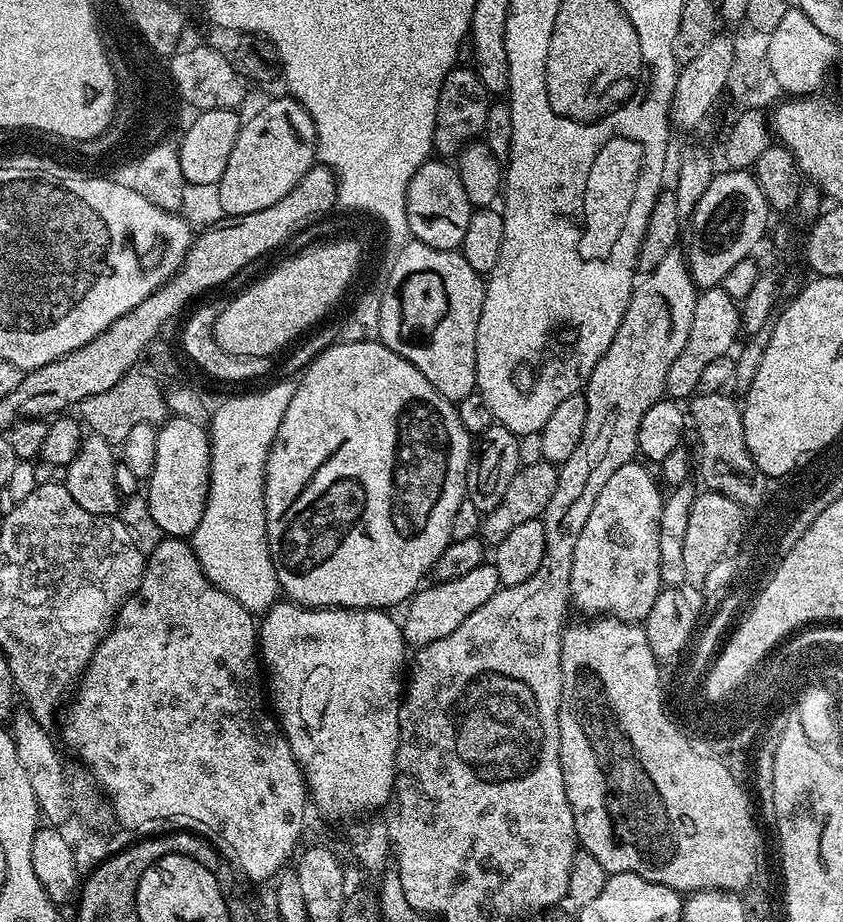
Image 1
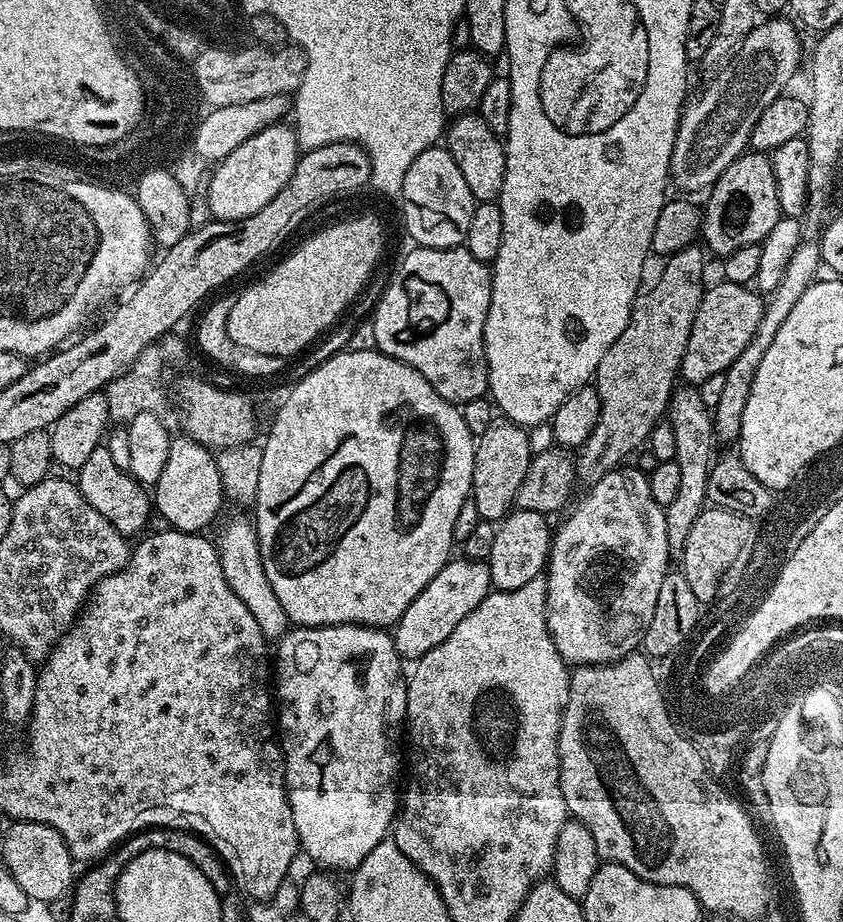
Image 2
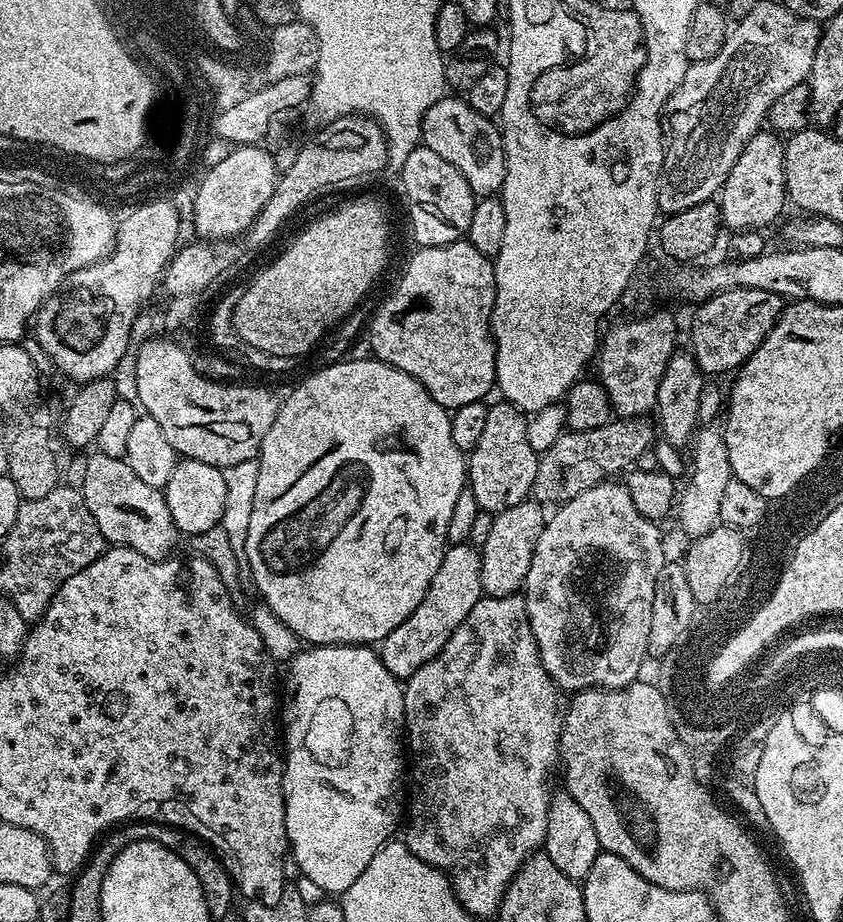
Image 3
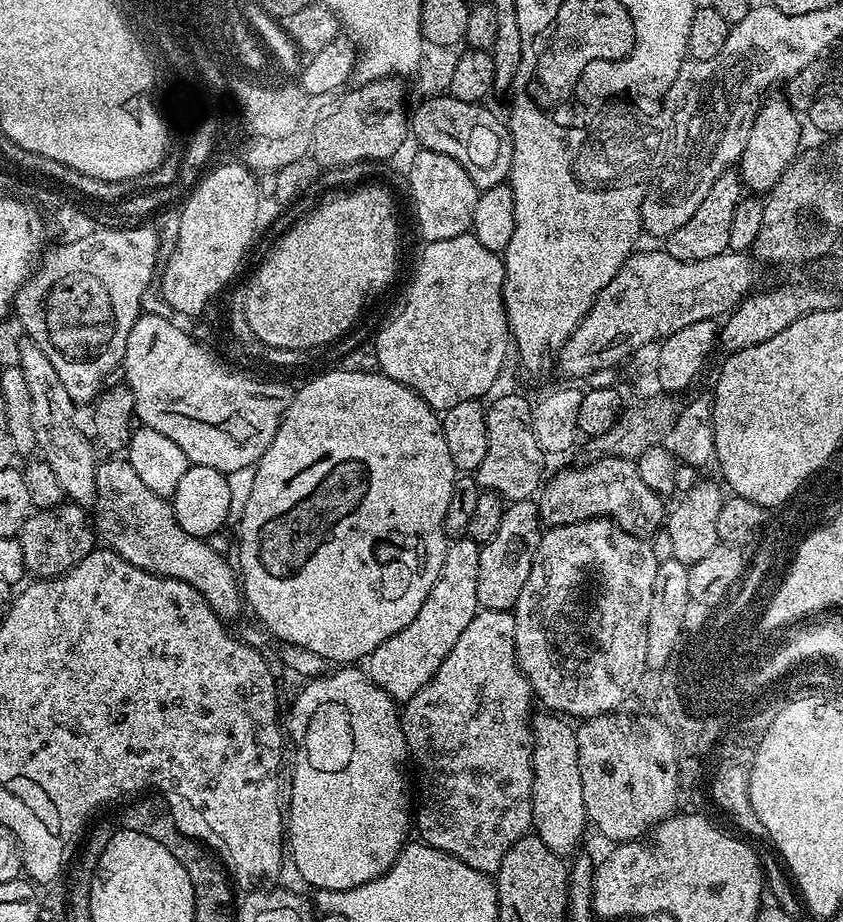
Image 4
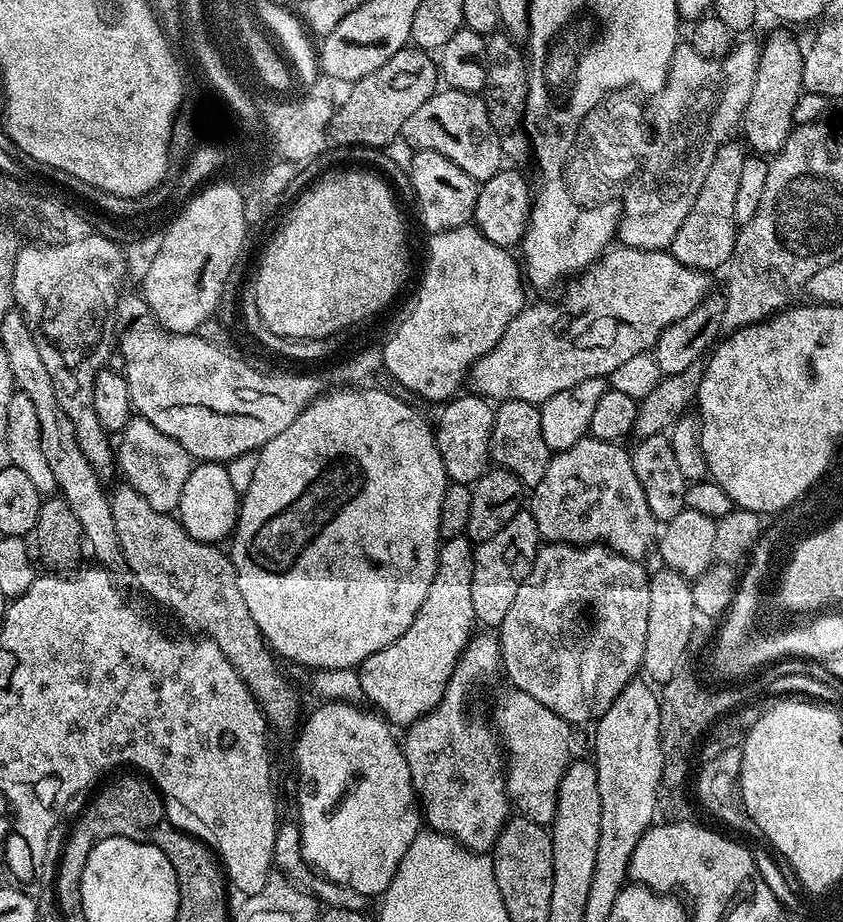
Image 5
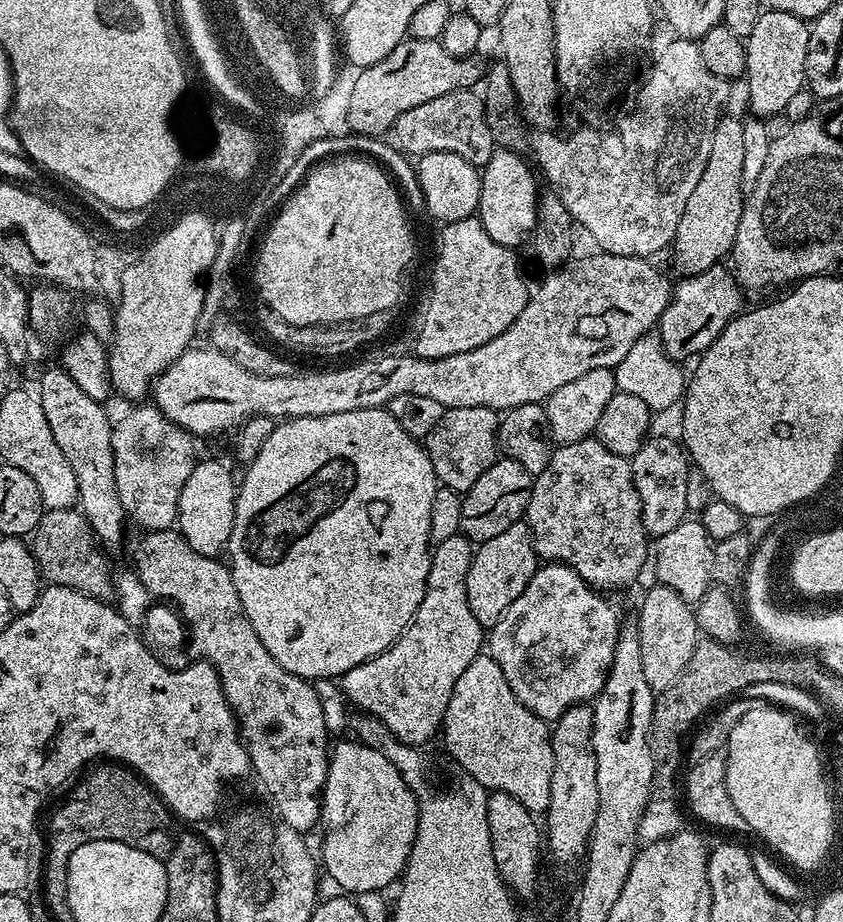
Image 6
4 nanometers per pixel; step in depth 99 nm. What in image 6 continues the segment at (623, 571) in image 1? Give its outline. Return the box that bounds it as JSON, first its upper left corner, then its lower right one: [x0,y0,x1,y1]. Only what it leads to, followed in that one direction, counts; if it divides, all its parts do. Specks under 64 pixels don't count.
[487,562,622,722]

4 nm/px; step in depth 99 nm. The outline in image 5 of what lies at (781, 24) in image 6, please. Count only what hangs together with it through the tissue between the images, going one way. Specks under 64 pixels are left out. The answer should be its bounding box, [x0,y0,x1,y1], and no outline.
[742,32,804,154]

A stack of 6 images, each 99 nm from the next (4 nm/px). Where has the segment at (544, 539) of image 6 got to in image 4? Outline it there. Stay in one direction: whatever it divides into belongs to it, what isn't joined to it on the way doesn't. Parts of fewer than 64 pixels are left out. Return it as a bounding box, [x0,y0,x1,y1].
[538,456,666,538]

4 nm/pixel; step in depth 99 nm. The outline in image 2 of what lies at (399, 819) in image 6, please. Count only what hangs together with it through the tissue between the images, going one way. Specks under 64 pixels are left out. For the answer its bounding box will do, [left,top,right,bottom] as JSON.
[274,624,408,873]

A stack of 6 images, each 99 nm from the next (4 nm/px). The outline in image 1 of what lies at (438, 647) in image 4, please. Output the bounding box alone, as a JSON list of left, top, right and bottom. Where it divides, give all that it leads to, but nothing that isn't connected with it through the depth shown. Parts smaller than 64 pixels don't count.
[402,562,502,649]

